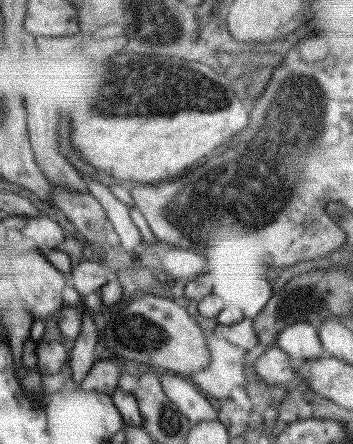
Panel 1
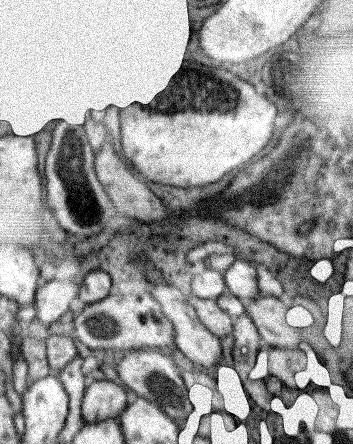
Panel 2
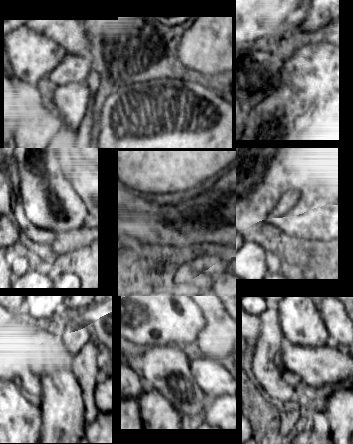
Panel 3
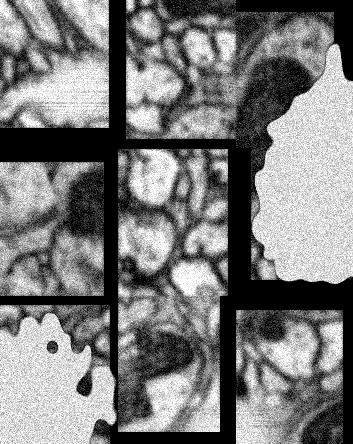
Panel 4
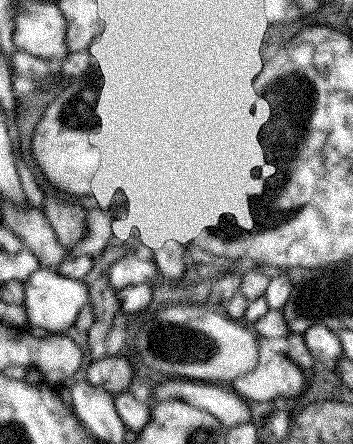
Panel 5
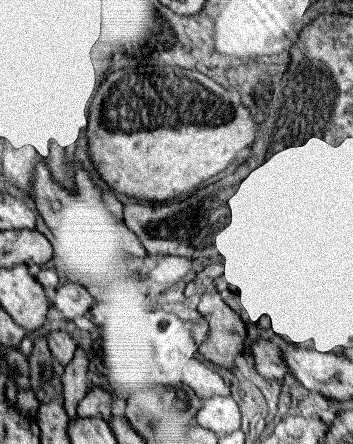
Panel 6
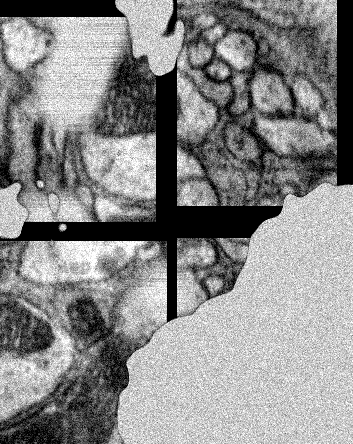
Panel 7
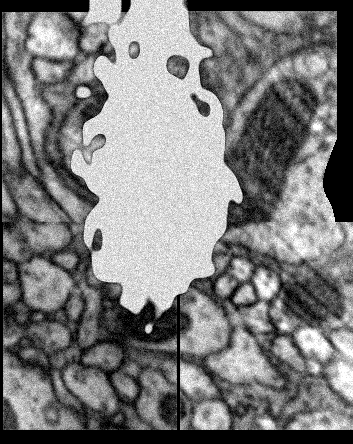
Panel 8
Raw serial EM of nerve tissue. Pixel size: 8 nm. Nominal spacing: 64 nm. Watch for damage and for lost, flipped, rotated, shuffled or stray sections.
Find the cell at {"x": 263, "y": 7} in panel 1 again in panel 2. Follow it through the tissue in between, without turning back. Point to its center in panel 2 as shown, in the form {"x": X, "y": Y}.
{"x": 271, "y": 3}

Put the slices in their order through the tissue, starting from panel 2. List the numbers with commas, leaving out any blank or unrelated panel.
2, 3, 7, 6, 1, 8, 5, 4

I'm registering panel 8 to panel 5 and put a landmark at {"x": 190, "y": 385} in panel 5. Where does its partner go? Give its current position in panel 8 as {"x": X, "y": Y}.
{"x": 169, "y": 360}

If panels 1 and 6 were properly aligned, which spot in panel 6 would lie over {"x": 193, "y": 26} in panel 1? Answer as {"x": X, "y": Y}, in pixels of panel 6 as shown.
{"x": 184, "y": 30}

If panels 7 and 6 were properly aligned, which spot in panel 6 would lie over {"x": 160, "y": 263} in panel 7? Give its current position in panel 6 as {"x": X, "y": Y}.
{"x": 347, "y": 1}

